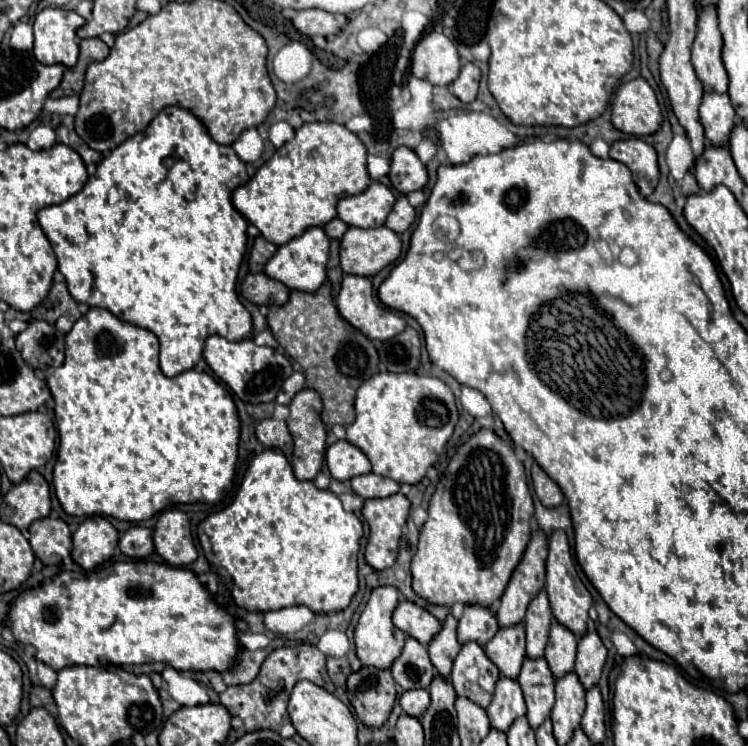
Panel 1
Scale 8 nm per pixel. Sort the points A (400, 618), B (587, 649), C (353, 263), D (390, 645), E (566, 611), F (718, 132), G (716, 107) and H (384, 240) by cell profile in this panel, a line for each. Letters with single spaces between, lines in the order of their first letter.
A
B
C H
D
E
F G

